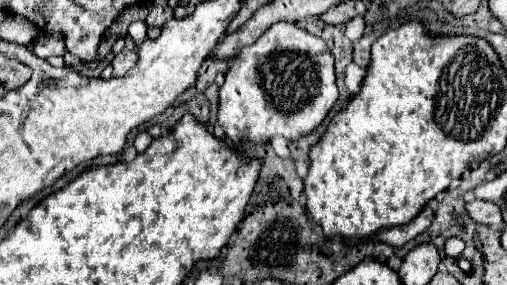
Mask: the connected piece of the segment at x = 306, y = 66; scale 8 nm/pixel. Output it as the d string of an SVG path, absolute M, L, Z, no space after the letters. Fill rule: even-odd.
M291 22L273 24L257 42L243 48L239 56L231 60L229 72L225 74L225 84L219 88L219 110L217 122L225 130L225 136L231 138L235 146L243 140L251 140L255 144L265 144L273 136L285 136L287 140L297 140L309 132L313 132L329 114L333 104L337 102L337 86L335 86L335 68L333 56L327 44L299 28ZM283 56L291 56L283 60Z

